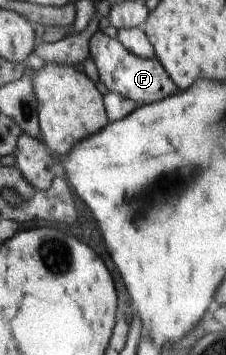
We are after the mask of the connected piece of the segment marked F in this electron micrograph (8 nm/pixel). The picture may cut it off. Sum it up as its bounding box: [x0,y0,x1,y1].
[89,29,178,105]

